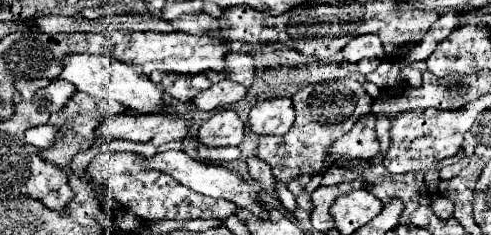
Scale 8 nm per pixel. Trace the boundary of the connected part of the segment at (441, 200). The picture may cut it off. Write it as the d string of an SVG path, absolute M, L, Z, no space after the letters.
M434 195L432 197L432 211L434 211L434 215L438 217L438 219L450 219L452 217L452 213L454 213L454 205L452 205L452 201L450 199L446 199L446 197L440 197L440 195Z

